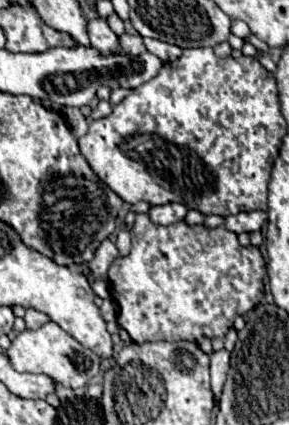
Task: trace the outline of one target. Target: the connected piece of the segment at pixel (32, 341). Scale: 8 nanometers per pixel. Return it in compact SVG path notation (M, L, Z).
M47 321L39 329L25 329L13 341L11 347L5 351L11 365L17 371L27 373L45 373L55 379L63 387L77 389L85 387L93 377L99 375L101 359L79 341L75 341L69 333L65 333L57 323Z

